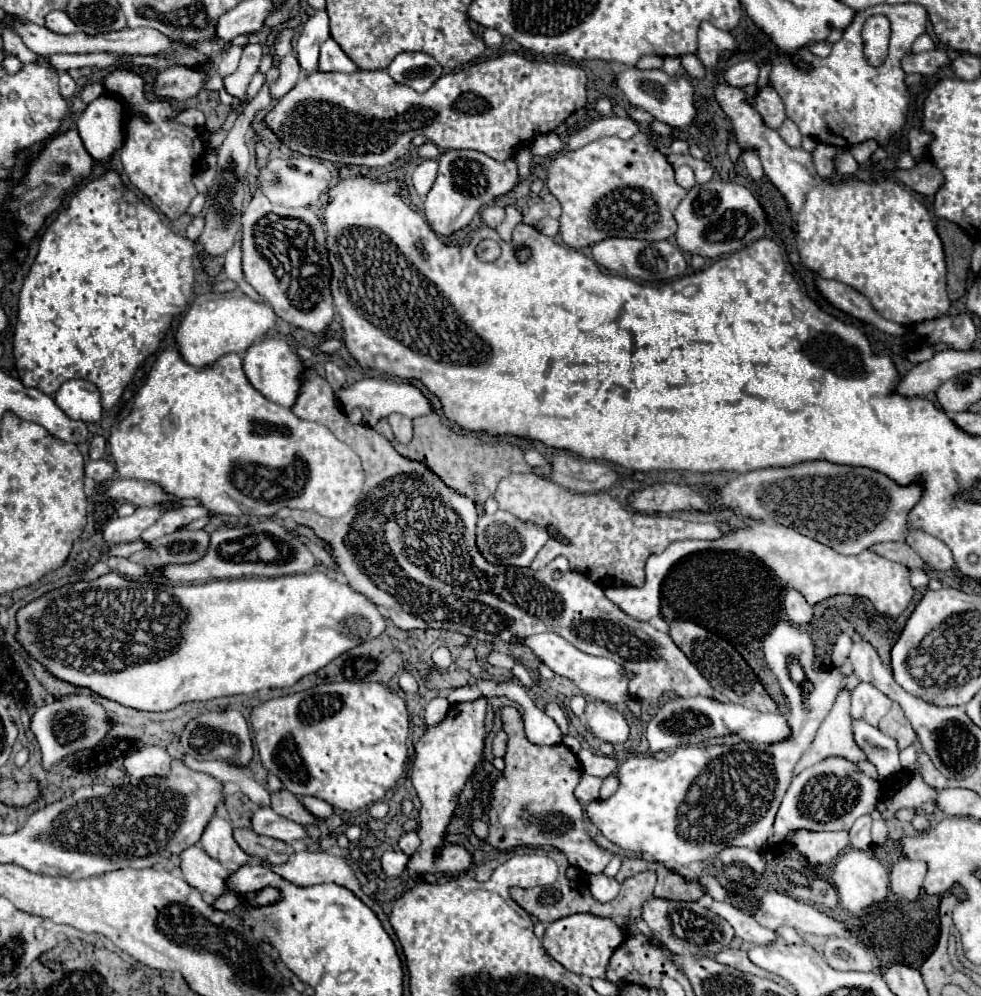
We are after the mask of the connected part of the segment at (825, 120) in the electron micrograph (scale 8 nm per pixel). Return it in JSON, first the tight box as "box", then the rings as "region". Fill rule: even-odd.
{"box":[771,3,927,147],"region":[[[895,3],[895,5],[875,5],[863,9],[855,15],[853,23],[843,31],[841,41],[833,43],[831,55],[821,59],[809,53],[801,53],[801,59],[811,63],[809,71],[799,69],[795,63],[775,59],[771,69],[773,89],[779,93],[785,105],[787,117],[799,127],[807,137],[815,137],[821,143],[835,147],[853,147],[867,139],[877,139],[879,143],[889,141],[901,131],[905,123],[905,113],[909,105],[907,87],[903,83],[905,73],[901,69],[901,59],[911,53],[913,41],[927,29],[927,11],[917,3]],[[885,15],[891,21],[891,43],[889,57],[883,67],[869,67],[863,57],[861,29],[867,17]]]}

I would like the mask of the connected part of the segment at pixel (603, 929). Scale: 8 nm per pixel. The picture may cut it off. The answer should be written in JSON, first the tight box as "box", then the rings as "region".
{"box":[543,913,629,979],"region":[[[579,913],[579,915],[569,915],[569,917],[563,917],[555,923],[551,923],[543,935],[543,947],[565,969],[569,969],[581,977],[589,977],[589,979],[593,979],[593,977],[607,979],[605,971],[609,967],[609,959],[625,943],[627,937],[629,937],[627,929],[623,925],[615,923],[613,919]]]}

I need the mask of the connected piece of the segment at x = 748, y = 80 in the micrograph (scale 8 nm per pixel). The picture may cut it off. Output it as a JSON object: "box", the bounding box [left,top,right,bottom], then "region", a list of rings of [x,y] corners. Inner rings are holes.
{"box":[723,61,759,87],"region":[[[739,61],[725,69],[723,79],[731,87],[747,87],[747,85],[755,85],[757,75],[759,75],[759,67],[753,61]]]}

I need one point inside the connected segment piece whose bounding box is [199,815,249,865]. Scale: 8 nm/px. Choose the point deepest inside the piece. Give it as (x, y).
(217, 841)

